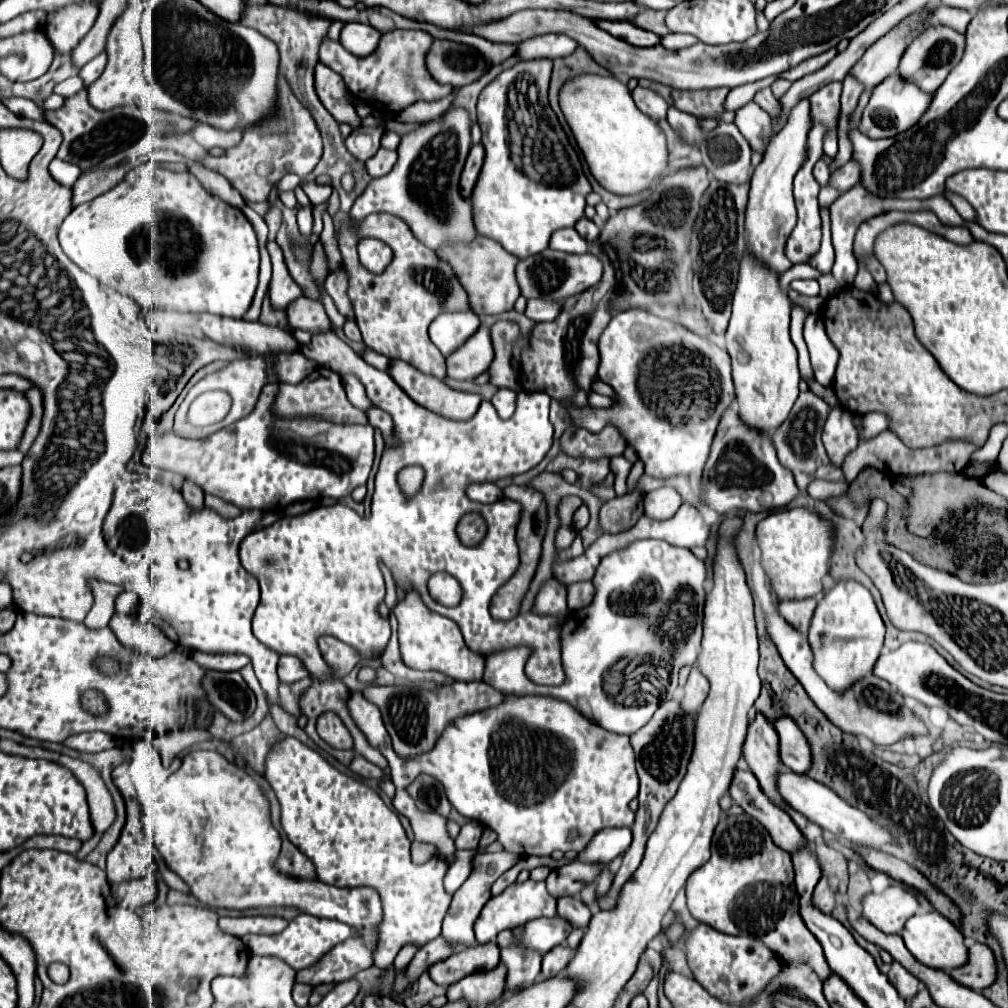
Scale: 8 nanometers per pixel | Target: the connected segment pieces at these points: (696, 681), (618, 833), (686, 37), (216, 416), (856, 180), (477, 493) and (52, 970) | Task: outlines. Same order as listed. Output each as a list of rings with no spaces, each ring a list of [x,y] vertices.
[[[698,666],[692,668],[688,682],[684,686],[684,698],[680,702],[680,706],[684,708],[684,712],[688,714],[696,714],[702,706],[702,702],[708,696],[708,680],[698,672]]]
[[[608,828],[606,834],[596,834],[584,852],[578,854],[578,860],[588,862],[612,862],[616,856],[624,854],[632,842],[630,828]]]
[[[666,34],[660,38],[660,44],[668,50],[680,50],[680,48],[686,48],[690,44],[696,44],[698,40],[692,38],[690,34]]]
[[[204,392],[188,408],[188,424],[210,426],[220,422],[230,412],[230,396],[226,392]]]
[[[852,158],[848,164],[844,164],[840,170],[836,170],[830,178],[830,184],[836,186],[840,192],[846,192],[848,188],[860,184],[860,164]]]
[[[484,482],[484,484],[470,484],[468,490],[466,490],[468,498],[470,500],[476,500],[476,502],[482,502],[482,504],[490,504],[490,502],[496,502],[502,498],[502,490],[492,484],[492,482]]]
[[[53,963],[48,967],[48,973],[57,984],[64,984],[68,981],[68,967],[66,965]]]

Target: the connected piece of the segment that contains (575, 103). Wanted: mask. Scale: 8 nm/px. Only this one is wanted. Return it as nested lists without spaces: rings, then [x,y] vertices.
[[[580,74],[564,82],[558,94],[560,108],[564,112],[564,118],[576,138],[578,148],[584,154],[584,160],[588,162],[588,168],[592,176],[598,180],[600,186],[614,194],[634,194],[640,190],[650,188],[656,176],[660,176],[666,170],[668,164],[668,150],[666,150],[666,138],[658,124],[650,120],[646,114],[642,114],[624,82],[613,75],[600,76],[597,74]]]

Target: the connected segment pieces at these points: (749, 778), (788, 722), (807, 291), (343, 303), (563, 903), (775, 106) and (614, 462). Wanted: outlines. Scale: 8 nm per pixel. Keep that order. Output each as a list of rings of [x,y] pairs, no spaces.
[[[736,770],[736,776],[730,784],[730,796],[746,814],[756,818],[770,832],[772,840],[780,848],[784,848],[786,852],[804,848],[806,840],[800,834],[798,826],[790,822],[790,818],[786,818],[786,812],[780,806],[772,804],[772,800],[768,800],[764,792],[760,792],[760,784],[752,772]]]
[[[782,716],[774,722],[774,728],[780,736],[780,760],[784,766],[788,766],[796,774],[808,772],[812,764],[810,746],[804,740],[802,730],[794,724],[792,718]]]
[[[794,280],[790,286],[804,296],[818,296],[818,282],[816,280]]]
[[[342,268],[336,270],[336,272],[330,272],[330,274],[326,276],[324,286],[326,286],[326,292],[334,298],[338,310],[342,312],[342,316],[354,318],[352,304],[350,304],[350,300],[348,300],[348,296],[346,296],[346,288],[348,288],[348,276],[346,276],[346,272],[344,272]]]
[[[564,896],[558,900],[558,916],[566,918],[568,922],[572,922],[574,926],[580,926],[580,928],[586,928],[592,918],[588,906],[582,900],[572,898],[572,896]]]
[[[770,88],[758,90],[758,94],[754,96],[754,102],[756,102],[760,108],[764,108],[770,116],[776,116],[776,114],[780,112],[780,102],[772,96],[772,90],[770,90]]]
[[[614,456],[614,458],[610,460],[610,470],[612,470],[612,474],[616,476],[614,490],[616,490],[618,496],[626,492],[626,476],[628,476],[630,468],[632,468],[632,464],[630,464],[624,456]]]

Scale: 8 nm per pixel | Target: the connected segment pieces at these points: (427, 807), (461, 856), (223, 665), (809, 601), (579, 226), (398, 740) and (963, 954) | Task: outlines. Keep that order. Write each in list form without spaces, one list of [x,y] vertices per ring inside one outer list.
[[[426,774],[418,776],[408,786],[408,794],[412,796],[412,800],[422,812],[438,812],[440,816],[448,816],[452,808],[444,794],[444,786],[436,778],[426,776]]]
[[[462,850],[462,852],[456,852],[456,864],[452,864],[446,872],[446,878],[444,878],[444,888],[448,894],[454,894],[462,884],[464,880],[468,878],[470,874],[470,860],[476,852],[468,852],[468,850]]]
[[[194,652],[192,658],[202,668],[219,672],[239,671],[250,662],[250,658],[244,656],[244,654],[204,654],[204,652]]]
[[[804,598],[804,600],[784,600],[778,604],[778,612],[792,624],[800,634],[808,634],[810,620],[816,608],[814,598]]]
[[[580,218],[574,228],[576,228],[576,232],[578,232],[584,240],[588,240],[588,242],[596,240],[598,234],[600,234],[600,228],[598,228],[592,220],[588,220],[588,218]]]
[[[452,682],[446,686],[438,686],[434,690],[426,690],[426,688],[416,690],[398,684],[392,686],[370,684],[364,688],[364,696],[372,704],[376,704],[378,710],[382,712],[382,718],[386,720],[386,728],[392,734],[394,750],[404,758],[428,752],[454,718],[468,712],[478,712],[496,706],[504,698],[502,692],[496,692],[494,688],[488,688],[488,684],[482,682]]]
[[[936,910],[912,916],[902,930],[902,938],[906,942],[906,948],[922,964],[928,964],[930,968],[940,968],[944,972],[950,972],[952,968],[960,968],[960,964],[964,964],[964,960],[968,960],[968,948],[964,944],[962,932],[946,916],[942,916]]]

